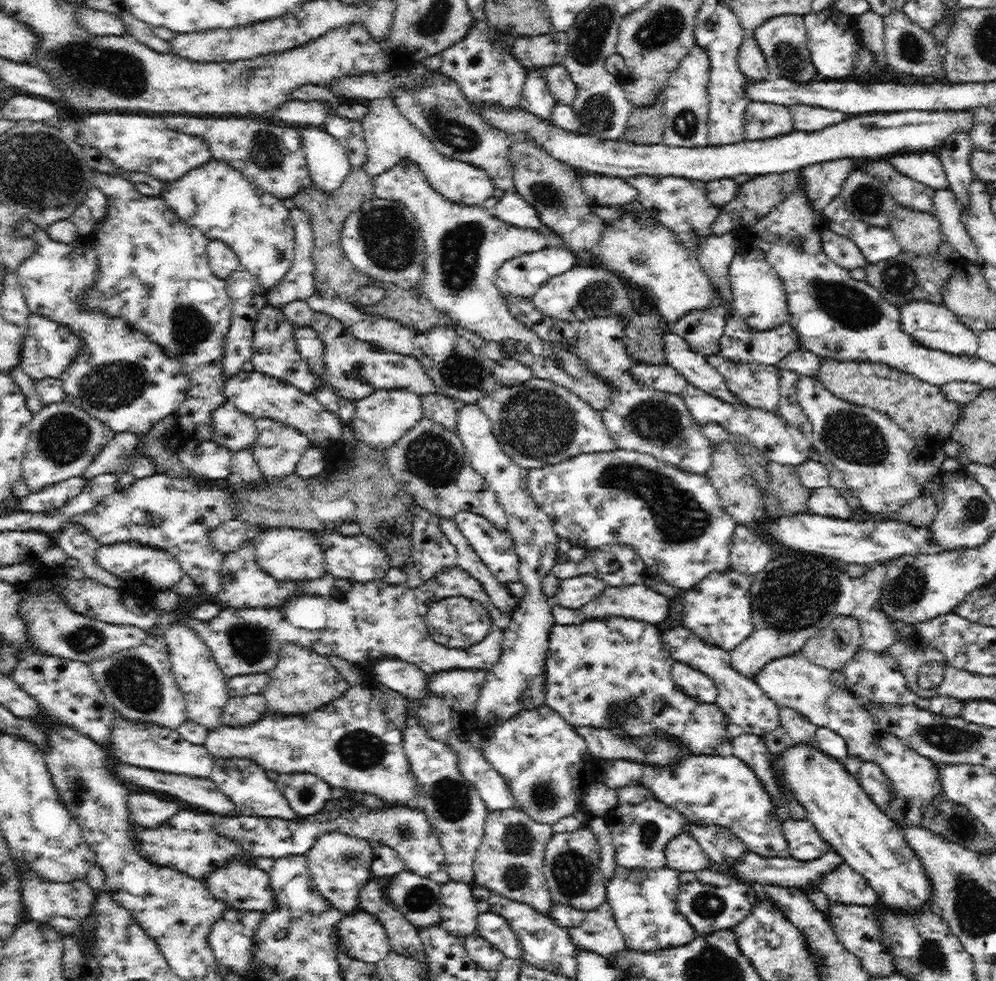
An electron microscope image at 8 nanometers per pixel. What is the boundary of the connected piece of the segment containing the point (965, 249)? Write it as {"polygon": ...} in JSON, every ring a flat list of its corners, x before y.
{"polygon":[[949,188,934,190,931,214,940,221,944,239,954,246,956,252,970,263,977,263,978,251,961,221,961,212,953,192]]}

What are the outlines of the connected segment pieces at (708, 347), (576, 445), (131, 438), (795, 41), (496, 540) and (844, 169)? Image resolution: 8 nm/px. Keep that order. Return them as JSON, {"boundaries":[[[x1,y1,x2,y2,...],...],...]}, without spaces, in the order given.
{"boundaries":[[[721,308,716,310,690,311,673,325,671,332,681,336,689,347,706,357,720,352,725,316]],[[535,377,520,385,510,385,488,392,477,407,484,412,492,426,493,436,498,440,501,450,504,450,516,463,525,469,539,469,548,465,558,464,563,460,584,454,596,454,618,450,610,432,603,423,603,415,597,409,592,409,575,393,560,387,550,380]],[[132,432,116,433,114,439,103,448,96,456,94,462,87,468,82,477,88,479,108,473,130,473,136,479,155,475,156,466,152,459,136,454,136,446,139,445,140,434]],[[780,15,772,18,768,23,750,33,759,40,763,55,766,56,769,66,769,75,766,80,788,79,797,83,819,82,818,68,811,60,807,29,802,15]],[[458,512,453,520,456,521,458,528,468,539,470,546,478,553,482,562,486,564,500,584,508,585,510,582,520,581,520,557,518,557,516,552,514,539,512,539,512,535,507,530,501,531,497,529,492,521,474,512]],[[844,158,840,160,832,160,828,162,822,162,818,164,811,164,806,168,799,169,795,172,797,177,797,183,802,179,806,181,807,196,810,197,812,203,814,203,814,209,823,210,823,208,834,198,838,197,848,174,852,170,856,170,858,165,856,164,856,158]]]}

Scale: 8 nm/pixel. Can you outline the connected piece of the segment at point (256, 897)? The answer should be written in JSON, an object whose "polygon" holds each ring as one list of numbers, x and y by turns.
{"polygon":[[246,859,227,863,204,880,208,891,226,902,227,909,254,910,264,914,276,908,269,874]]}

